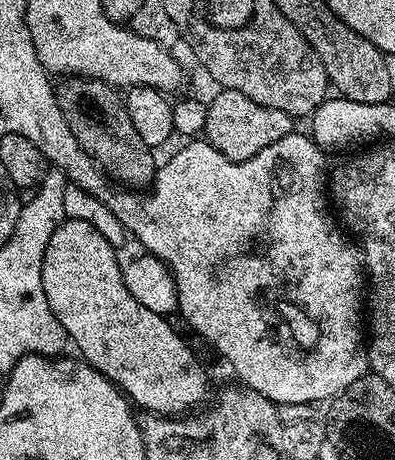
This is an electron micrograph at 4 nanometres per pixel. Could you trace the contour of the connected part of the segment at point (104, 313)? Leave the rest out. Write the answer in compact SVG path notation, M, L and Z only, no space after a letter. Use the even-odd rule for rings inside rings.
M64 218L56 227L49 245L45 245L45 257L41 269L41 281L45 297L61 325L67 331L68 340L80 351L86 362L106 379L111 380L136 408L144 407L144 412L160 417L183 417L194 412L199 402L207 395L207 375L199 364L191 347L171 328L171 319L153 313L137 302L125 289L121 259L118 259L117 248L89 221Z

